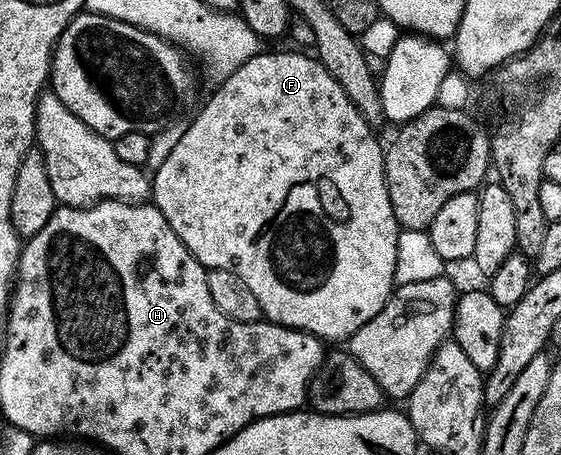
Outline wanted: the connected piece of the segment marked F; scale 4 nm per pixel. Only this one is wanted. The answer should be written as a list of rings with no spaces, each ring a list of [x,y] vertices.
[[[261,51],[246,63],[242,63],[242,67],[238,67],[238,71],[234,71],[229,77],[223,78],[217,84],[220,86],[209,95],[208,102],[200,109],[200,114],[189,125],[186,125],[182,139],[174,145],[174,151],[170,151],[170,155],[166,155],[166,163],[162,163],[162,167],[158,167],[151,174],[150,197],[162,211],[162,215],[166,215],[166,223],[170,223],[170,227],[174,227],[174,235],[178,235],[178,239],[182,239],[182,243],[204,264],[205,269],[234,271],[234,275],[238,275],[238,279],[242,279],[242,283],[246,283],[246,287],[250,287],[250,291],[254,291],[254,296],[258,298],[258,303],[262,307],[264,317],[267,320],[277,325],[286,325],[290,329],[301,329],[303,333],[313,333],[315,337],[328,343],[340,340],[340,342],[343,342],[345,339],[352,337],[354,331],[358,331],[358,327],[362,327],[362,323],[374,319],[374,315],[378,315],[378,311],[382,311],[382,307],[388,302],[388,298],[392,296],[392,290],[397,284],[395,265],[398,263],[398,243],[401,228],[394,219],[394,207],[390,203],[390,195],[386,187],[382,141],[380,145],[379,139],[372,134],[375,133],[373,126],[368,124],[368,120],[358,111],[358,107],[354,107],[354,103],[350,103],[350,99],[346,95],[346,91],[342,91],[338,79],[334,79],[334,75],[330,75],[330,71],[326,71],[326,67],[320,60],[312,55],[307,57],[308,53],[304,51],[294,52],[296,53],[267,53],[267,51]]]

